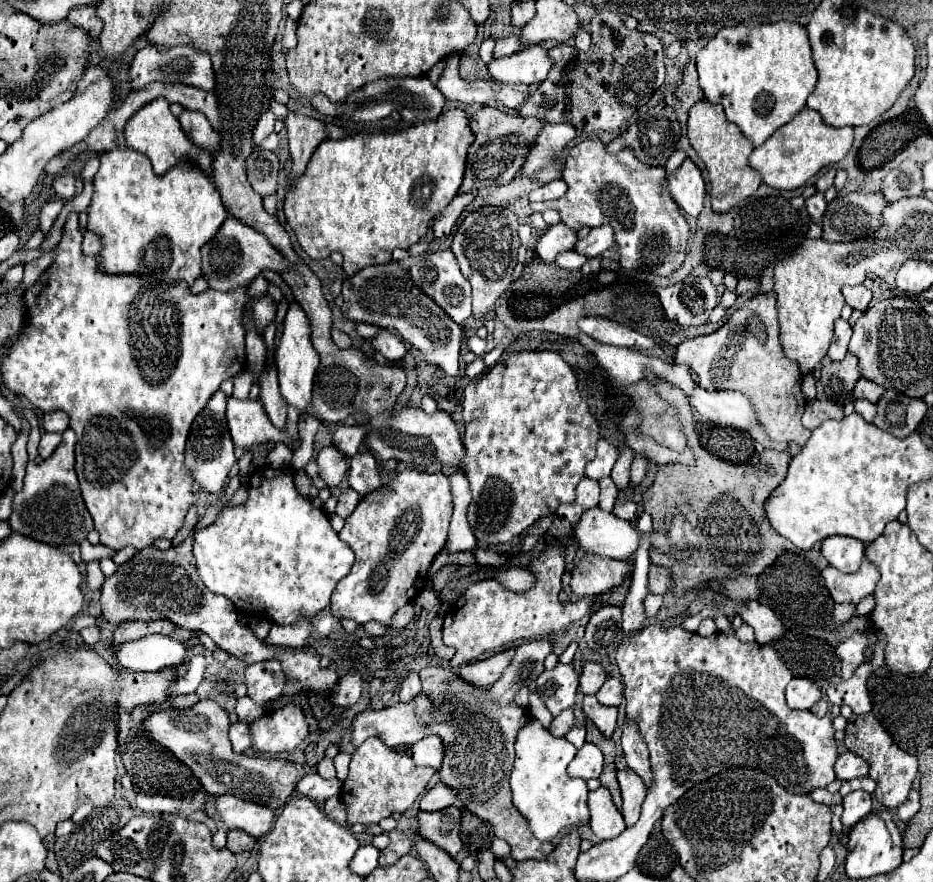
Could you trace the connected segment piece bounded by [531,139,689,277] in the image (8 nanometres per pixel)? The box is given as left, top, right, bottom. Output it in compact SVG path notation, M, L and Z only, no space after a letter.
M585 139L569 149L569 153L565 157L563 181L569 185L567 193L555 201L533 203L531 205L533 211L555 209L561 215L561 223L565 223L567 227L571 227L575 231L581 227L593 229L593 227L609 225L615 233L615 245L619 247L619 264L622 269L670 277L675 269L681 267L685 253L683 253L683 249L673 251L669 245L669 239L689 239L689 225L665 189L665 169L663 167L651 167L651 165L641 163L631 149L623 149L613 155L607 151L607 147L601 139Z

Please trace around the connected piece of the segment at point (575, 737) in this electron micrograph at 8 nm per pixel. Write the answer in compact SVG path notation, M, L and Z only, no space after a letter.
M583 725L573 727L573 729L565 735L565 739L567 739L567 741L571 741L577 749L581 749L581 747L585 745L585 727L583 727Z

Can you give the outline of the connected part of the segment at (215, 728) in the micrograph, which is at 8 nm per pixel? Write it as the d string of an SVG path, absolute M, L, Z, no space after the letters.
M199 701L189 709L169 709L159 711L145 719L143 727L149 731L151 739L167 747L175 753L191 771L201 779L203 787L209 793L231 793L235 797L269 805L279 809L287 803L289 795L295 791L297 781L305 775L303 765L287 759L265 759L251 757L245 753L235 753L231 749L227 731L229 731L229 715L225 709L217 705L217 701Z

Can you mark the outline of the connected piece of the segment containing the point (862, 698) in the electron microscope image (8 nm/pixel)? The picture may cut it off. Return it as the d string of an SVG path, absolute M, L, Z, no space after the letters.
M875 659L869 661L867 665L861 665L855 675L847 681L841 681L839 685L829 685L827 689L827 699L833 705L849 705L853 713L869 713L873 707L867 681L875 669L879 669L883 663L877 663Z

